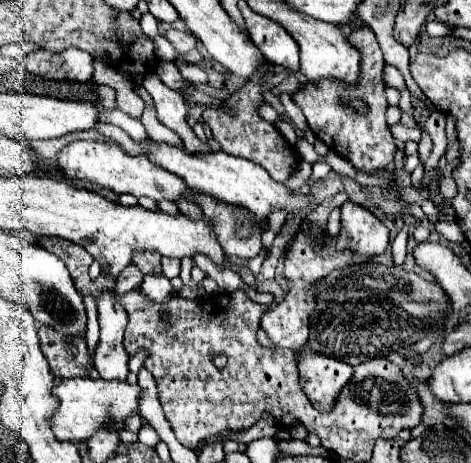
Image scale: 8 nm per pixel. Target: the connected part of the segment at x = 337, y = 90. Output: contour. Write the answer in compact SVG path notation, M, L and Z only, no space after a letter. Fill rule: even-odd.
M359 26L349 34L349 42L357 48L361 54L361 66L359 66L359 78L355 84L345 84L337 78L325 78L319 82L307 82L301 84L293 94L291 100L303 110L309 128L313 128L315 136L323 140L331 150L339 152L343 158L347 158L357 170L361 172L373 172L381 166L387 166L395 158L395 140L389 132L389 126L385 122L387 112L387 98L385 98L385 84L383 84L383 54L379 50L379 44L375 40L375 34L369 30L369 26ZM345 100L363 100L367 104L367 112L359 114L353 106L347 106Z

